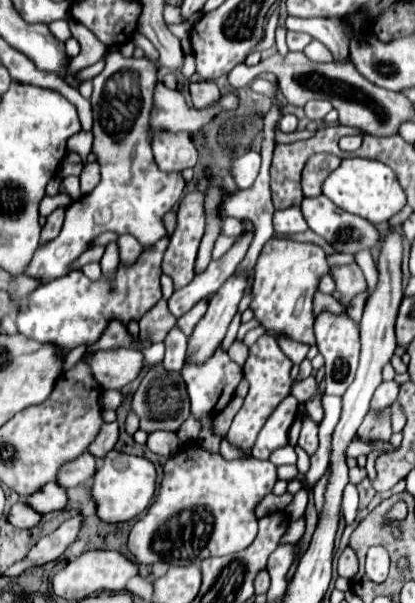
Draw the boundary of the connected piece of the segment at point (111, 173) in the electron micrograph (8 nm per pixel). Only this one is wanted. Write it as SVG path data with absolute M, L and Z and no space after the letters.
M110 50L104 56L104 60L106 60L106 68L102 70L102 74L98 74L92 80L94 82L94 92L92 92L94 148L92 152L98 156L102 180L88 196L78 198L66 208L66 220L58 238L54 238L54 242L48 242L46 246L40 246L34 252L34 258L26 268L26 274L32 278L38 278L40 282L50 282L54 278L60 278L62 274L68 274L68 264L76 260L84 250L88 250L90 240L100 232L106 232L106 230L116 234L128 232L136 236L142 246L150 246L160 238L166 238L168 232L164 228L162 218L180 200L184 190L184 178L180 174L166 174L158 170L152 156L150 142L146 142L146 118L150 118L150 90L154 90L154 82L158 78L158 66L148 58L124 58L120 50Z

